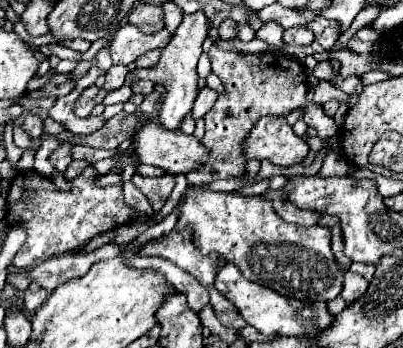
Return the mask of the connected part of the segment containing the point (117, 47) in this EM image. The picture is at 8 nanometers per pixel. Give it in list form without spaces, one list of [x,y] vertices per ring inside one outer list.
[[[123,25],[107,41],[113,65],[129,65],[139,55],[143,55],[151,49],[161,49],[167,43],[169,43],[169,31],[167,29],[147,35],[147,33],[141,33],[135,25]]]

